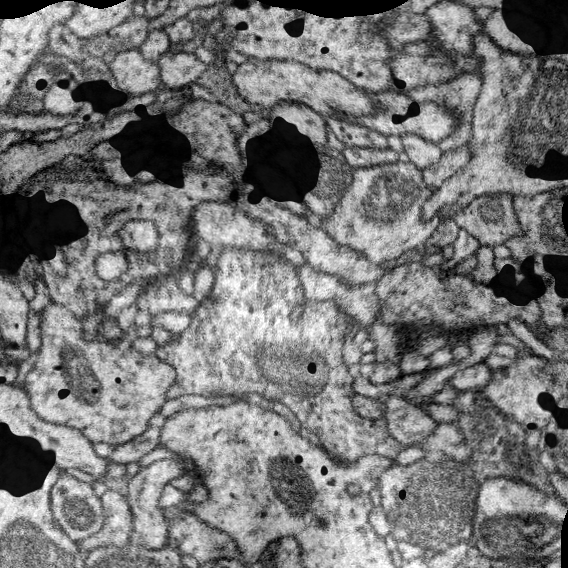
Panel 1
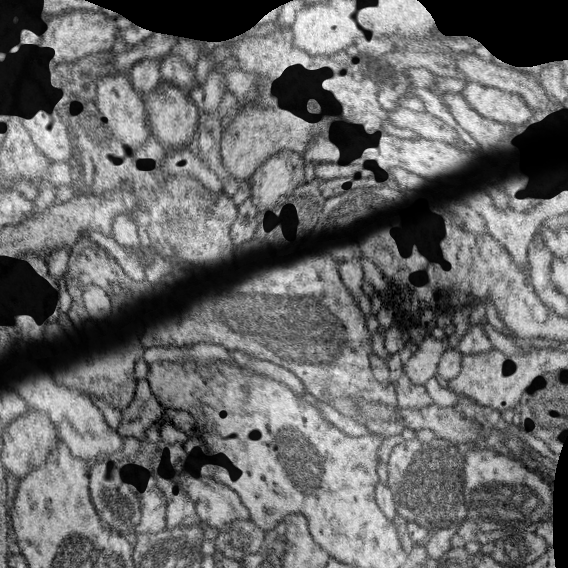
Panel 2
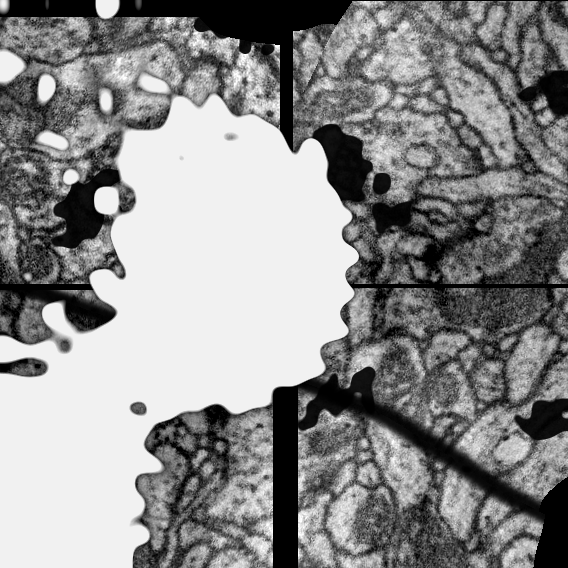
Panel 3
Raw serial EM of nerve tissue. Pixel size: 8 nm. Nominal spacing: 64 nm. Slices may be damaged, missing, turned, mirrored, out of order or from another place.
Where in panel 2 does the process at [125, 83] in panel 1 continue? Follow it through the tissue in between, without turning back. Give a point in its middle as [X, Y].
[121, 110]

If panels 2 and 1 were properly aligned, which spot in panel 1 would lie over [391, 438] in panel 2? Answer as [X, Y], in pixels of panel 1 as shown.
[381, 462]

